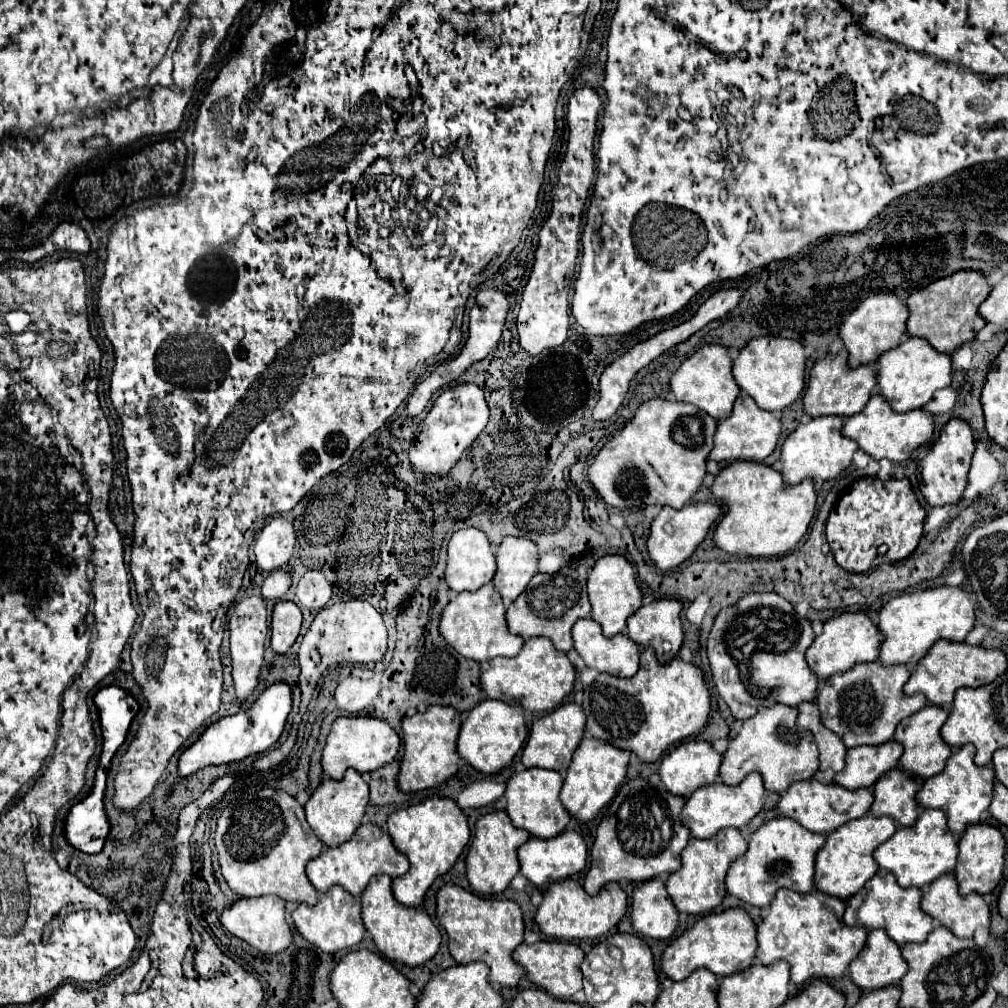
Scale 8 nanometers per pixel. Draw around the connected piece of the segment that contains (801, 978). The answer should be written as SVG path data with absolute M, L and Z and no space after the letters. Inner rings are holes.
M778 890L770 902L770 910L756 926L758 950L756 962L772 966L778 960L786 960L792 966L792 984L804 988L810 980L836 980L842 978L848 964L860 954L866 944L868 932L864 928L850 928L842 922L844 902L822 892L798 894L794 890Z

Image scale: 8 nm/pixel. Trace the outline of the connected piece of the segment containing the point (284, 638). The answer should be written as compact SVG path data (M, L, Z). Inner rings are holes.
M278 600L272 610L272 650L286 654L300 634L302 612L294 602Z

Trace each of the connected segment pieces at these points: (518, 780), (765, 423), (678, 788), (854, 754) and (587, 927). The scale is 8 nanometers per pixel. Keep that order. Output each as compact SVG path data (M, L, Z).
M528 768L524 772L514 772L506 782L506 814L510 816L512 826L528 830L532 836L538 838L554 838L554 834L560 834L570 816L562 808L558 794L562 788L562 776L554 770L542 770L542 768Z
M740 392L734 402L734 410L728 418L718 422L718 430L714 434L714 448L710 452L710 460L714 462L734 462L734 460L764 460L776 448L780 436L780 420L772 414L762 410L754 398Z
M684 742L664 756L660 778L670 794L688 798L694 790L712 784L718 778L720 762L722 756L710 742Z
M894 740L882 746L856 746L846 752L846 766L842 772L834 774L834 784L848 790L872 788L872 784L890 768L898 764L902 756L902 746Z
M568 878L552 884L544 892L542 904L538 906L536 912L536 924L544 936L554 940L570 942L570 940L584 940L584 938L600 938L608 934L626 914L626 902L628 896L616 882L602 886L602 890L596 896L588 896L580 886L580 882Z

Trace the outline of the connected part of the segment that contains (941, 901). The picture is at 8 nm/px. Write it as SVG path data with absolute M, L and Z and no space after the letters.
M944 874L938 880L934 880L922 894L922 912L936 918L942 926L946 926L956 938L972 938L974 930L978 926L990 924L990 908L978 894L960 896L958 894L958 882L952 874Z

